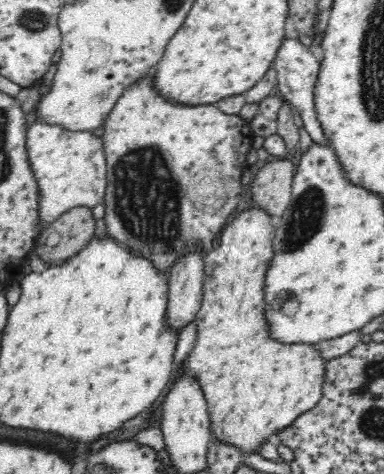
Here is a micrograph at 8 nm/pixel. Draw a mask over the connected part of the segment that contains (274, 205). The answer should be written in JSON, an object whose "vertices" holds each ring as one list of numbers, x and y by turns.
{"vertices":[[276,160,261,167,251,179,251,193,259,208,271,215,281,216,292,199,295,163]]}

